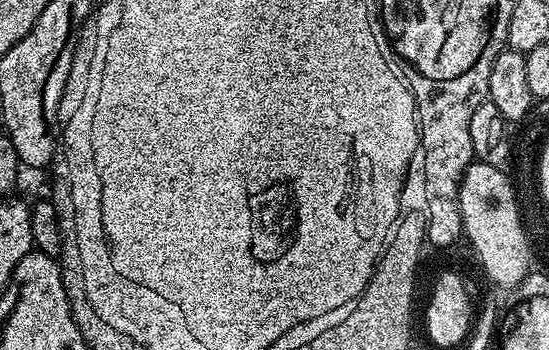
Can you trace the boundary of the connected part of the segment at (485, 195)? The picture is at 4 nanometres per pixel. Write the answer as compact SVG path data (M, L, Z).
M474 160L467 167L461 180L461 223L464 236L469 237L485 273L500 287L512 285L521 277L525 269L525 240L520 225L517 224L517 212L513 207L513 197L509 192L511 177L504 168L488 165Z

